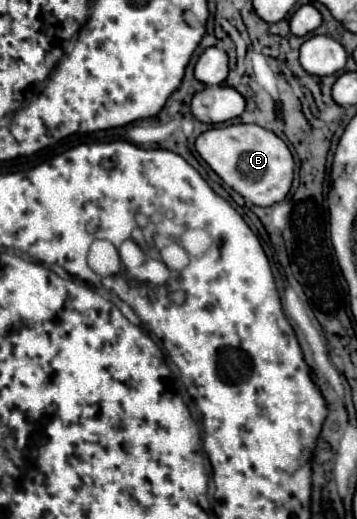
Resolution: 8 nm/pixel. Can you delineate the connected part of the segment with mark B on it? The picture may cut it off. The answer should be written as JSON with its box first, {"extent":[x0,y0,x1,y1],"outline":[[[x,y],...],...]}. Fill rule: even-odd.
{"extent":[196,124,294,206],"outline":[[[230,124],[206,130],[198,136],[196,150],[230,188],[256,206],[272,206],[284,200],[292,186],[294,160],[288,146],[274,132],[257,124]]]}

